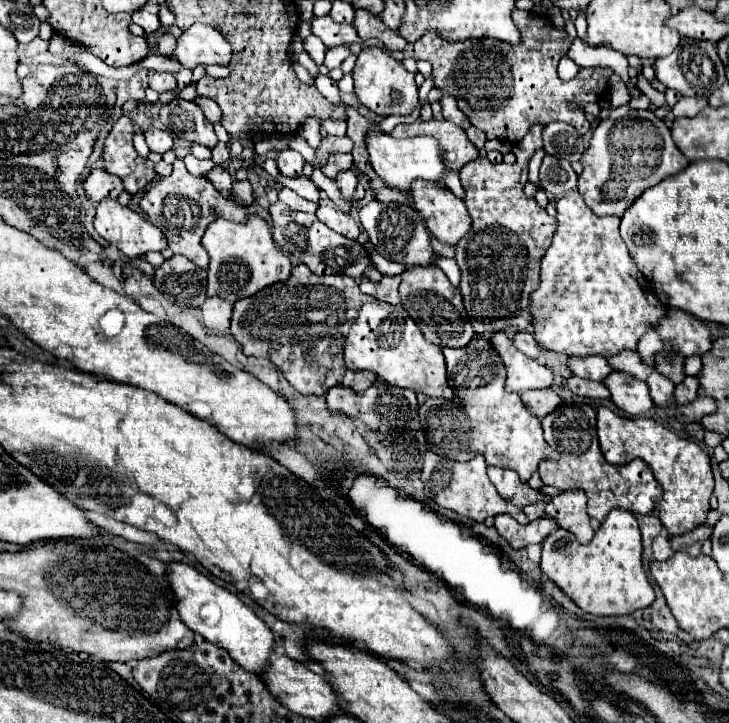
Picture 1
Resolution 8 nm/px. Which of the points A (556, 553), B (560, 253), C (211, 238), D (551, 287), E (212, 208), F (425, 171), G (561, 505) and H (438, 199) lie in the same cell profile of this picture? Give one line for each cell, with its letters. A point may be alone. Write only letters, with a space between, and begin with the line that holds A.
A
B D
C
E
F
G
H

